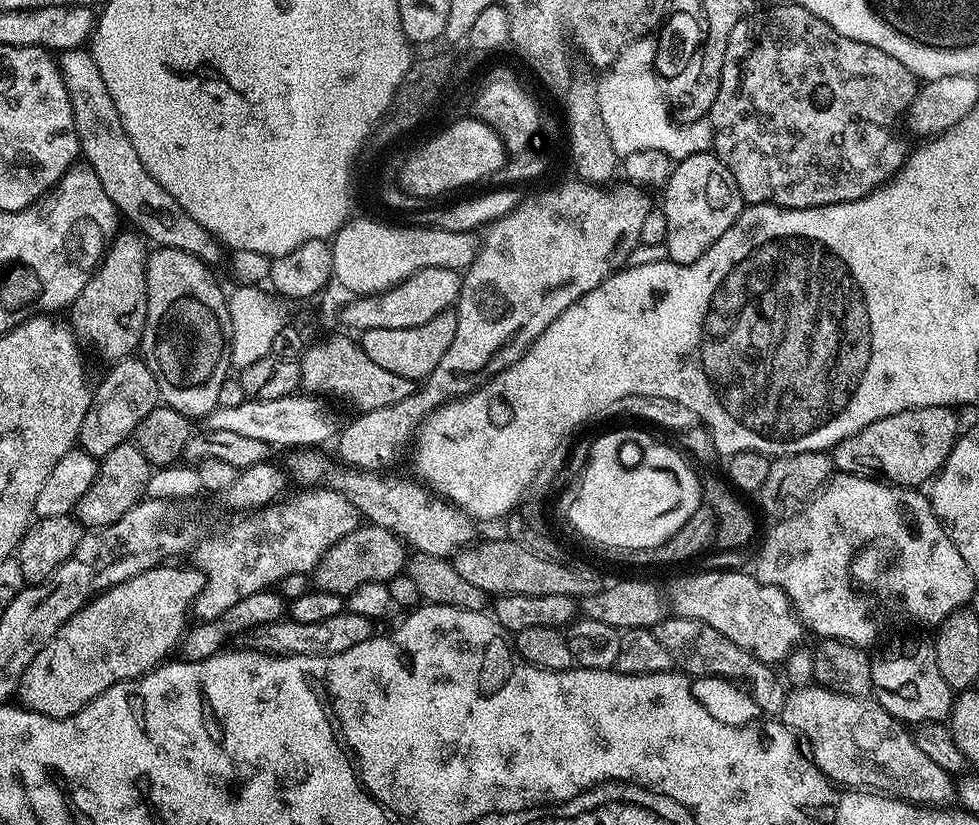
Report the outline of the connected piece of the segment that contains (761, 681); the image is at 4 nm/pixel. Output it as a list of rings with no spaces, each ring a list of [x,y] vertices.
[[[668,614],[656,625],[654,631],[658,642],[662,642],[662,647],[669,652],[673,665],[679,671],[692,678],[721,676],[723,679],[737,681],[751,692],[754,702],[765,717],[779,717],[784,705],[786,684],[773,665],[763,664],[761,660],[754,658],[754,654],[742,650],[742,646],[736,645],[735,642],[730,642],[726,634],[718,634],[714,626],[706,626],[706,622],[698,622],[694,618]]]

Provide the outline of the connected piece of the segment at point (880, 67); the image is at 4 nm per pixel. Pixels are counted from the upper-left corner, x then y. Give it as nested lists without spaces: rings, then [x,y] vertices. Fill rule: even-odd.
[[[795,2],[776,4],[765,12],[756,12],[753,16],[741,15],[740,20],[730,30],[730,38],[726,42],[726,62],[722,62],[722,82],[718,86],[718,98],[714,98],[714,106],[710,113],[712,125],[712,148],[714,155],[723,162],[726,170],[734,174],[734,182],[738,182],[738,190],[742,194],[745,205],[776,204],[779,208],[817,208],[830,206],[838,202],[854,202],[866,194],[870,194],[881,184],[887,184],[899,172],[906,159],[904,144],[896,140],[892,127],[896,119],[903,117],[916,97],[918,81],[916,76],[898,62],[898,58],[890,58],[886,51],[878,50],[878,46],[870,46],[856,42],[838,34],[834,26],[822,22],[818,14],[810,14]]]

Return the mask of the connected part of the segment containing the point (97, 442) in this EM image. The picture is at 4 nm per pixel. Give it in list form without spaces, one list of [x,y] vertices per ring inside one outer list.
[[[130,355],[124,360],[115,361],[109,368],[112,369],[101,378],[100,385],[97,388],[95,385],[92,392],[92,401],[86,410],[86,418],[82,418],[80,439],[78,441],[79,447],[97,458],[110,454],[110,450],[114,450],[114,446],[129,443],[133,439],[138,422],[142,422],[142,418],[146,418],[146,414],[150,414],[150,410],[158,407],[158,401],[160,400],[160,391],[156,385],[154,374],[149,370],[143,359]]]

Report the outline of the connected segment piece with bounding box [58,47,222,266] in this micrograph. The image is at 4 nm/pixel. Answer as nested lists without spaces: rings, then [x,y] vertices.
[[[87,47],[71,48],[59,53],[58,65],[62,82],[70,98],[70,110],[74,116],[74,130],[78,134],[80,156],[83,163],[89,164],[98,174],[98,182],[102,182],[102,190],[106,190],[106,198],[114,202],[117,213],[129,220],[131,227],[145,241],[161,248],[186,250],[200,257],[205,264],[216,266],[220,260],[221,245],[216,237],[211,236],[205,228],[198,226],[154,178],[142,166],[142,158],[138,158],[138,150],[134,150],[134,142],[124,129],[122,118],[118,114],[118,106],[114,106],[112,92],[106,90],[106,81],[98,71],[98,62],[94,62],[91,51]]]

